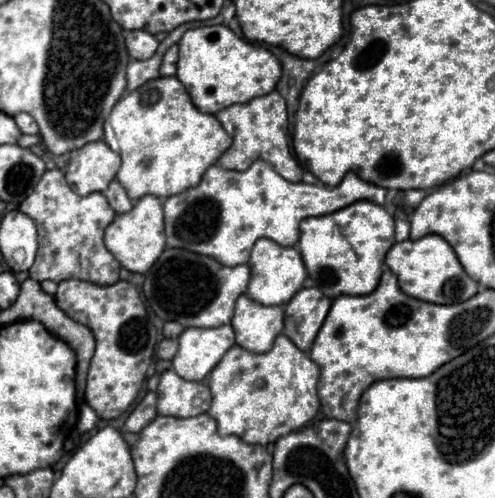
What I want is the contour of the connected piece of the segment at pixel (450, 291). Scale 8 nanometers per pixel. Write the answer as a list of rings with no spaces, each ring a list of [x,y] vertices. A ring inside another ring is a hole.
[[[428,234],[420,240],[396,242],[386,254],[386,266],[398,276],[398,284],[402,292],[432,304],[458,304],[472,298],[478,292],[476,280],[472,280],[464,272],[450,244],[436,234]]]

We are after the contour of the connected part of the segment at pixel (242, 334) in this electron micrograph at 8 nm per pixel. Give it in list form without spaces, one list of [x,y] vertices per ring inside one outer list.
[[[242,294],[232,318],[236,344],[250,352],[268,352],[284,328],[284,308],[264,306]]]

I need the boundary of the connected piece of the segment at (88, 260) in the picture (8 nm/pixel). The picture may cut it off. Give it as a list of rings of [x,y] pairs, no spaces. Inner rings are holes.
[[[54,168],[42,176],[34,192],[20,204],[20,210],[34,218],[42,232],[38,256],[30,268],[30,276],[34,280],[62,282],[76,278],[100,286],[116,284],[120,280],[120,264],[104,248],[104,228],[116,218],[116,212],[112,212],[108,200],[104,200],[100,192],[86,198],[76,196],[66,184],[64,172]]]

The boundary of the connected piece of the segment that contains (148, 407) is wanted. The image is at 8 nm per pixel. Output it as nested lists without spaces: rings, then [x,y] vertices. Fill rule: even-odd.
[[[148,392],[138,406],[132,410],[132,414],[126,420],[126,430],[128,432],[140,432],[146,424],[150,424],[158,416],[156,412],[156,392]]]

